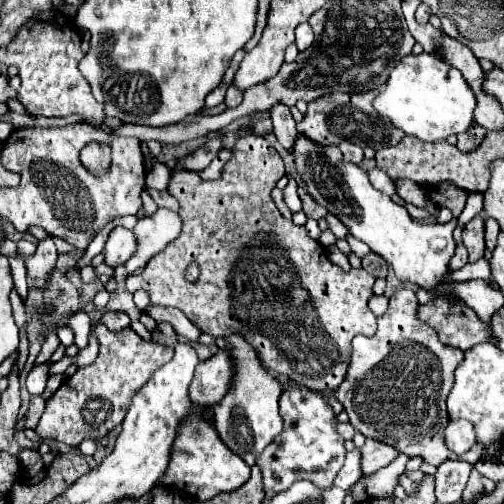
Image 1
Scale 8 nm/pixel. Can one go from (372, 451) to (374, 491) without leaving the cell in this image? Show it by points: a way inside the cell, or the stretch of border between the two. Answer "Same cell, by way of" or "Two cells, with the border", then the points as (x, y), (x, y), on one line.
Two cells, with the border (366, 478), (391, 464), (401, 453)

